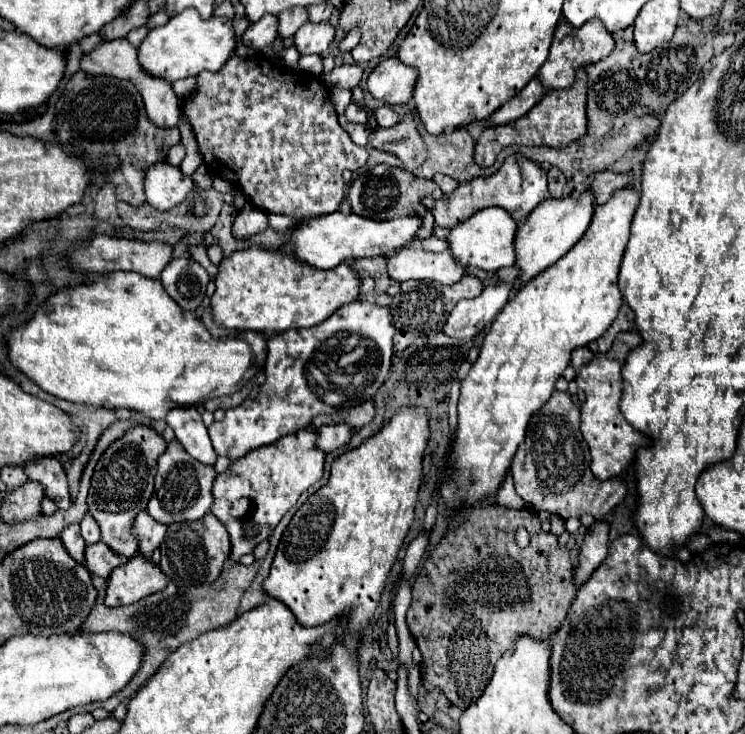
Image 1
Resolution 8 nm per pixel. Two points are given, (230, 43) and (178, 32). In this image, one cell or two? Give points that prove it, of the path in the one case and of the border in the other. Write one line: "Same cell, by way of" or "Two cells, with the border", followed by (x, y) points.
Same cell, by way of (208, 49), (184, 33)

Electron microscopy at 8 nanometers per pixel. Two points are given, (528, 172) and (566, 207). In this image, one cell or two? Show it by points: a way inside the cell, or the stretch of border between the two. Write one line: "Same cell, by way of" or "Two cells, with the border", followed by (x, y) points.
Two cells, with the border (519, 223), (523, 222), (542, 202), (544, 202), (544, 200), (547, 200), (547, 197), (549, 196)

